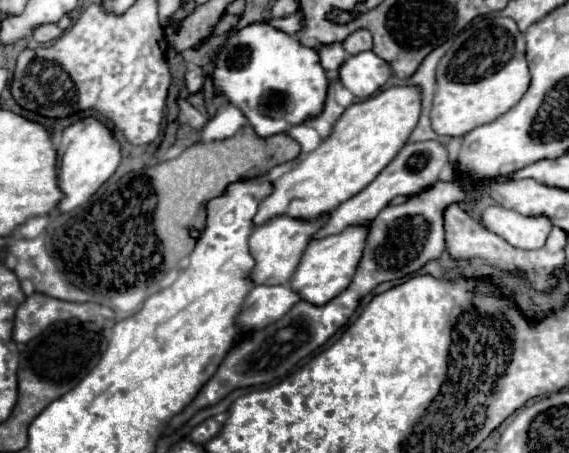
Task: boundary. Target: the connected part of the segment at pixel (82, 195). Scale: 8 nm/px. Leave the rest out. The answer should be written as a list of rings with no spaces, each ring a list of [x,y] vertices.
[[[89,116],[83,120],[77,120],[75,124],[67,126],[61,136],[61,144],[57,148],[57,182],[63,192],[63,200],[59,202],[59,212],[71,212],[73,208],[87,202],[103,182],[111,178],[111,174],[117,170],[121,162],[121,144],[115,138],[115,134],[105,126],[103,120]]]

